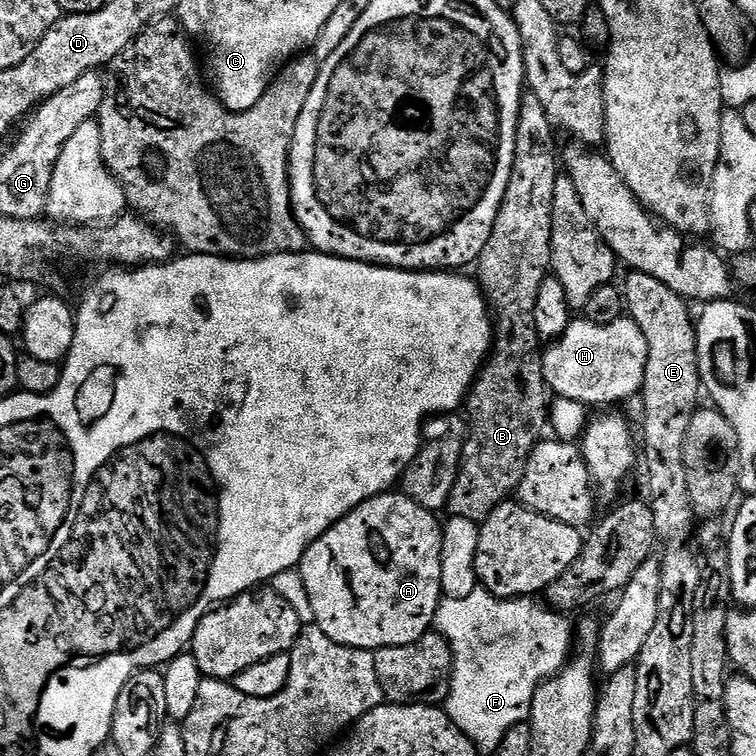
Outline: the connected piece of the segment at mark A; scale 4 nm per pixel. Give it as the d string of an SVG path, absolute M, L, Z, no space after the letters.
M389 490L370 498L359 504L350 514L342 517L326 534L322 534L304 552L300 560L298 570L302 574L302 582L306 582L306 594L310 597L310 606L314 609L315 627L326 634L326 638L334 638L342 646L351 648L367 648L375 650L378 648L393 648L394 646L406 646L418 638L422 638L436 623L436 611L442 599L440 587L442 586L442 524L437 513L426 510L396 490Z

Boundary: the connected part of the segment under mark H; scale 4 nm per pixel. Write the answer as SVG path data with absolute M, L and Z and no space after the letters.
M583 318L573 319L562 335L543 349L544 381L559 399L573 400L585 406L616 404L639 393L644 386L648 361L646 336L631 318L609 324L595 324Z

